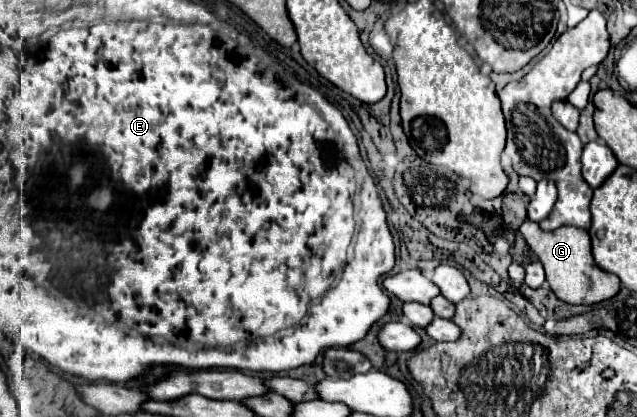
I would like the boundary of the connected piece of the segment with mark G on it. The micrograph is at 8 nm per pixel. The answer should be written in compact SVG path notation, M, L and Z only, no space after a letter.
M523 221L519 227L523 239L527 241L529 249L539 257L547 283L551 291L565 303L571 305L595 305L615 297L621 289L621 283L615 275L601 271L591 255L591 237L585 229L579 227L561 227L555 231L543 231L533 221Z

